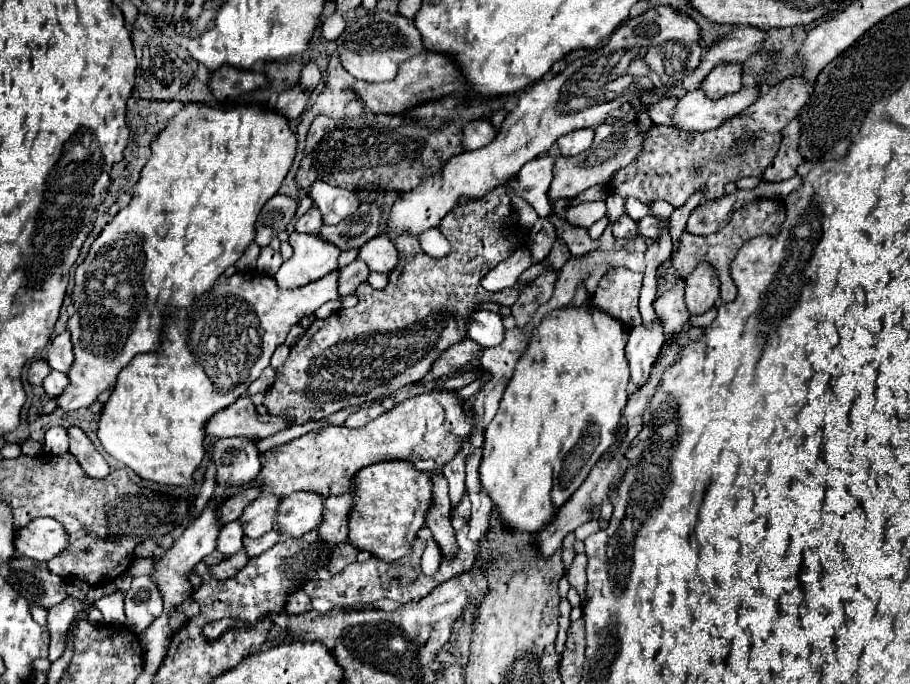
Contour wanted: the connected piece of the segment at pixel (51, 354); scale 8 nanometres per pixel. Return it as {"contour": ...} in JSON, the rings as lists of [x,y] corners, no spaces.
{"contour":[[[64,331],[60,333],[50,345],[48,345],[48,351],[46,351],[46,361],[52,369],[58,369],[58,371],[66,371],[66,367],[70,367],[72,363],[72,341],[70,341],[70,333]]]}

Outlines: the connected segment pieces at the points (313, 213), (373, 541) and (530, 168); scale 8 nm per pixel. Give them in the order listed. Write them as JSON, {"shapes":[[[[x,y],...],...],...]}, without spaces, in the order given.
{"shapes":[[[[310,207],[302,217],[296,219],[294,229],[298,233],[320,233],[322,227],[322,219],[320,219],[320,211],[316,207]]],[[[384,461],[362,467],[352,477],[354,507],[348,513],[348,543],[358,551],[368,551],[374,557],[394,563],[406,557],[412,549],[416,533],[424,527],[426,511],[432,499],[428,473],[410,467],[410,463]]],[[[536,157],[516,173],[516,179],[512,179],[514,193],[526,199],[540,217],[548,217],[552,211],[552,205],[546,199],[546,187],[550,187],[552,179],[552,165],[554,157]]]]}

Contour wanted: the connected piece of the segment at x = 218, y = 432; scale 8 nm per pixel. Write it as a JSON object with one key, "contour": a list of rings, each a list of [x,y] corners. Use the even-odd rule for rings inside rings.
{"contour":[[[240,397],[230,407],[218,411],[204,425],[206,437],[234,437],[246,435],[248,439],[266,439],[282,429],[290,427],[290,423],[282,417],[258,415],[250,397]]]}

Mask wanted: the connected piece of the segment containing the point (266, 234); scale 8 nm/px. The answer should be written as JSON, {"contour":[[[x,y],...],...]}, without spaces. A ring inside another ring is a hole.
{"contour":[[[274,195],[262,207],[256,219],[256,237],[254,243],[266,247],[280,231],[286,231],[296,215],[296,201],[286,195]]]}

